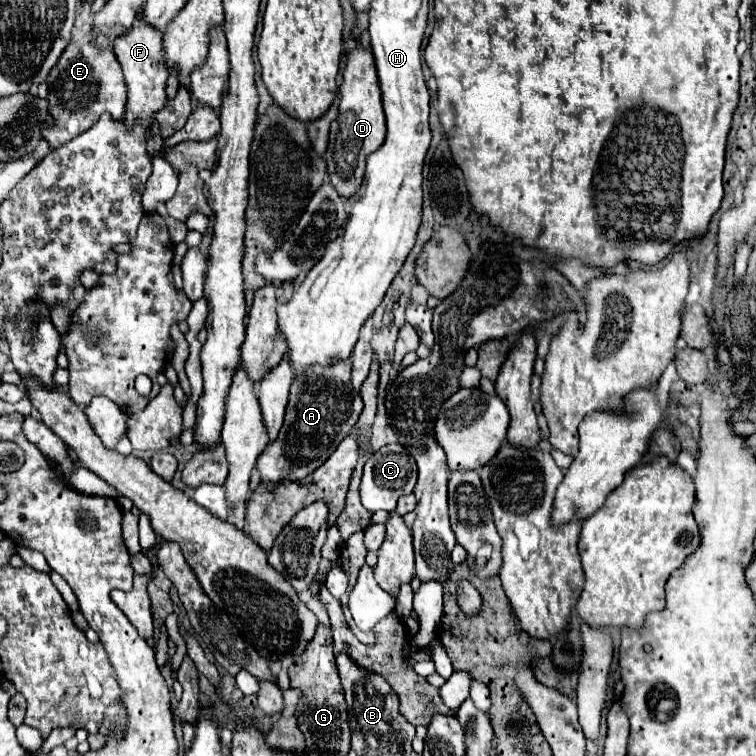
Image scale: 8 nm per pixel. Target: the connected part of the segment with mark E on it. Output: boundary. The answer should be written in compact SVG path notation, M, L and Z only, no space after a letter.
M84 37L80 41L70 41L66 53L58 59L54 69L48 75L50 85L50 111L54 115L54 125L44 129L44 139L50 143L52 149L58 149L66 141L78 137L80 133L88 131L102 113L110 113L114 121L124 117L126 107L126 85L124 75L120 73L120 63L112 49L100 51L94 47L92 37Z

